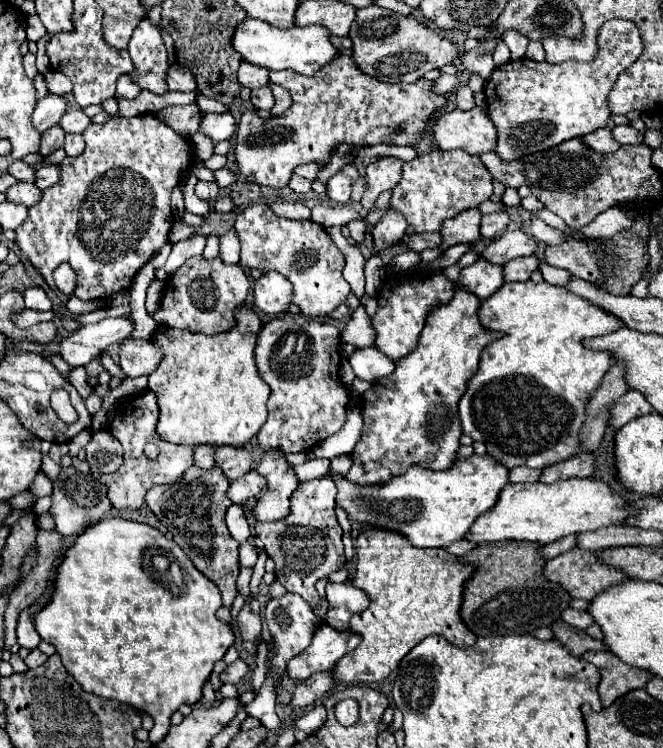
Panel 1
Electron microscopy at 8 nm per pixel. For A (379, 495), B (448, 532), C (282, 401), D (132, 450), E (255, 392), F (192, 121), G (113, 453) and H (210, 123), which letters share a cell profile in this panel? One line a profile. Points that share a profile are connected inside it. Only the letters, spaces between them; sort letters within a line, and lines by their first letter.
A B
C
D
E
F
G
H

